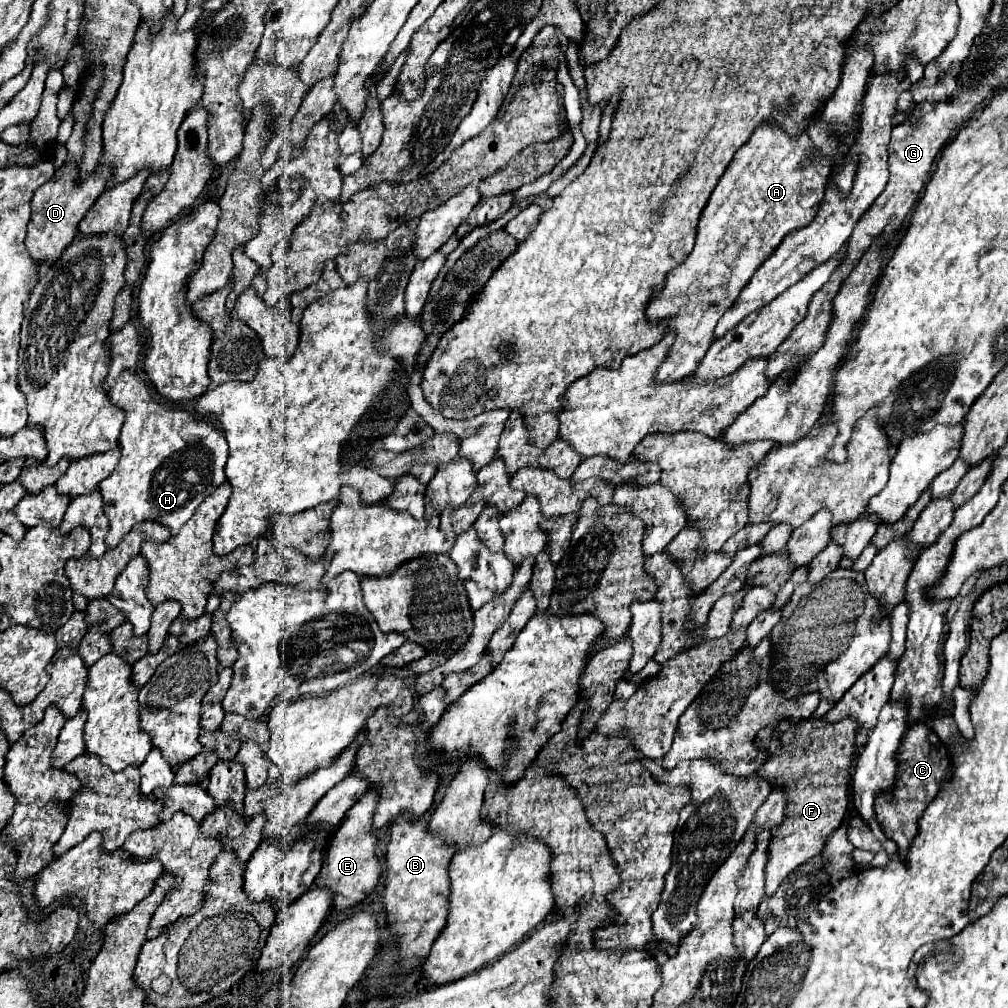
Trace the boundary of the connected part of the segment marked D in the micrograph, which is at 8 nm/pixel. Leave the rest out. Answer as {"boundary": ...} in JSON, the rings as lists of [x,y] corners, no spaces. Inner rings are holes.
{"boundary":[[[94,69],[94,73],[88,73],[88,77],[84,79],[80,95],[72,107],[76,125],[74,125],[74,131],[72,131],[68,143],[66,143],[68,157],[66,157],[64,165],[60,169],[56,169],[56,175],[48,183],[44,183],[32,197],[32,219],[28,223],[28,235],[26,235],[24,245],[30,253],[30,257],[34,261],[38,261],[40,265],[54,265],[54,261],[58,261],[62,251],[76,237],[78,223],[82,221],[86,211],[94,205],[94,201],[100,197],[100,193],[104,191],[102,177],[98,177],[98,173],[92,173],[92,177],[88,181],[84,181],[82,185],[78,185],[78,181],[76,181],[78,179],[78,161],[80,161],[82,149],[84,149],[82,137],[86,135],[86,121],[90,119],[94,93],[98,91],[100,83],[102,83],[102,69]]]}

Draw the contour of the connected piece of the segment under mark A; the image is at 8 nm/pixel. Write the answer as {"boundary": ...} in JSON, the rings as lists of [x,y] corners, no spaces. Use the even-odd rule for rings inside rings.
{"boundary":[[[762,121],[750,141],[736,151],[726,173],[718,181],[708,205],[702,211],[696,227],[696,243],[692,253],[682,261],[682,265],[678,265],[664,277],[662,289],[654,289],[648,299],[646,319],[652,325],[654,321],[664,321],[666,329],[676,335],[676,341],[670,347],[662,367],[658,367],[654,381],[674,383],[690,375],[698,367],[698,361],[702,361],[706,349],[714,341],[714,325],[718,323],[722,313],[730,309],[730,305],[738,299],[738,293],[746,287],[758,265],[762,265],[762,261],[766,261],[766,257],[774,253],[774,249],[790,231],[808,225],[818,213],[818,205],[822,203],[832,165],[828,157],[814,149],[814,143],[806,131],[794,137],[786,133],[786,129],[782,129],[778,123],[770,121]]]}

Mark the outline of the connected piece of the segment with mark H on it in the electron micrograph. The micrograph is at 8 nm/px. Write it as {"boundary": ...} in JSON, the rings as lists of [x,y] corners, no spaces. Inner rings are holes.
{"boundary":[[[122,373],[116,385],[108,391],[112,405],[124,411],[124,425],[120,431],[120,461],[116,469],[110,473],[106,481],[98,487],[104,501],[104,515],[110,521],[110,531],[104,539],[108,549],[114,549],[118,541],[140,521],[158,521],[160,525],[170,529],[170,537],[178,533],[178,529],[194,515],[198,505],[226,481],[224,465],[228,461],[228,445],[222,437],[222,431],[206,419],[196,417],[192,411],[178,409],[170,403],[160,403],[152,399],[154,389],[144,383],[142,377],[134,373]]]}

